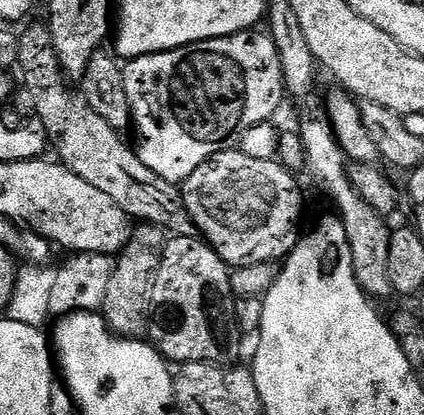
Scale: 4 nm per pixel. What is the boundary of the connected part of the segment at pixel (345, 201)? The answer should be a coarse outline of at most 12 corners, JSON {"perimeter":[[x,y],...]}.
{"perimeter":[[328,116],[299,128],[304,172],[333,200],[359,287],[394,296],[391,232],[353,190]]}

